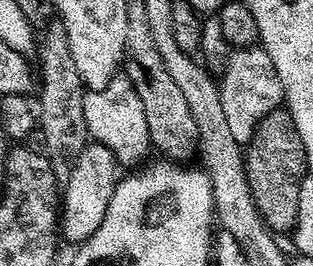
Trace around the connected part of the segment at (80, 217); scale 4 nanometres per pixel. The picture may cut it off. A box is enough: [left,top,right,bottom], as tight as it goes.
[58,142,117,246]

